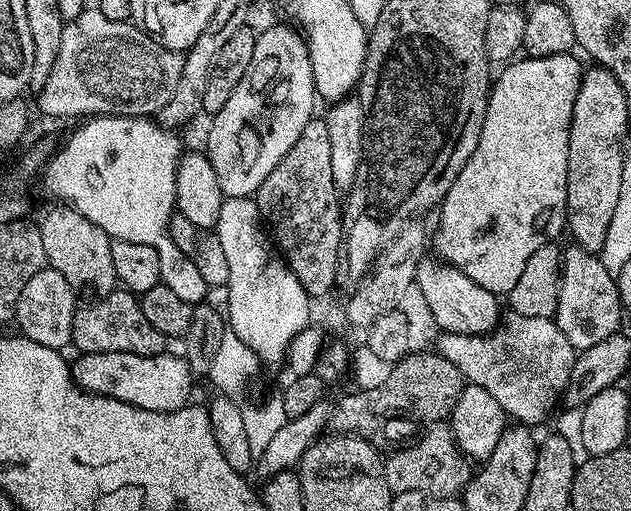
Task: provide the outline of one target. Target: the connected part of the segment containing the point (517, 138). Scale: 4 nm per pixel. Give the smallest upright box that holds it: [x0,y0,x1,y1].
[432,52,584,294]

